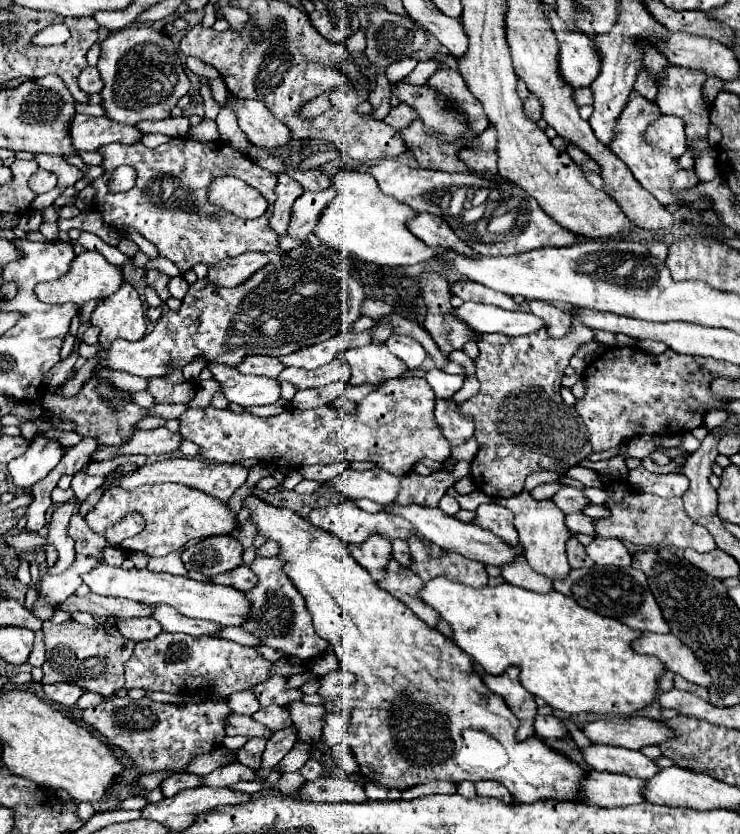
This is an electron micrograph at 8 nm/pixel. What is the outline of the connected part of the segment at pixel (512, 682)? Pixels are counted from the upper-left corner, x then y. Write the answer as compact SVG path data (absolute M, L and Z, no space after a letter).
M475 665L475 669L479 671L489 691L501 695L505 699L505 705L521 721L517 729L517 739L525 741L527 737L533 737L535 735L533 719L537 715L537 705L535 705L535 697L529 691L525 691L525 687L519 683L519 669L509 667L509 671L505 671L503 675L489 675L479 665Z

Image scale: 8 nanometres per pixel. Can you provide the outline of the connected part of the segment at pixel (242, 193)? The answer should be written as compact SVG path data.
M215 177L207 189L207 197L213 205L233 213L241 219L261 217L267 209L265 197L237 177Z

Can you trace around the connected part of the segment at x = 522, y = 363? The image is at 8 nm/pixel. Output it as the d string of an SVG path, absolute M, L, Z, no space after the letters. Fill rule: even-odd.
M573 321L573 329L569 335L561 339L551 339L547 331L541 327L535 333L513 337L505 345L489 345L479 341L479 357L477 361L477 379L481 383L479 393L461 403L461 411L469 413L475 423L475 439L479 441L479 451L471 463L471 477L479 491L497 499L497 497L513 497L523 489L525 479L535 471L559 471L577 465L587 459L593 451L587 437L587 427L583 425L579 415L573 415L575 409L567 407L559 397L561 377L575 355L581 343L593 341L593 329L585 327L579 321Z

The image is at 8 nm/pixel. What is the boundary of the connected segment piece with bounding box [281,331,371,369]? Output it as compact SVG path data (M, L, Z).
M363 331L363 333L339 333L329 341L311 345L311 347L303 347L301 351L289 353L285 357L281 357L283 365L293 365L293 367L301 367L301 369L317 369L325 363L329 363L335 355L339 355L343 349L349 347L361 347L371 343L371 331Z

